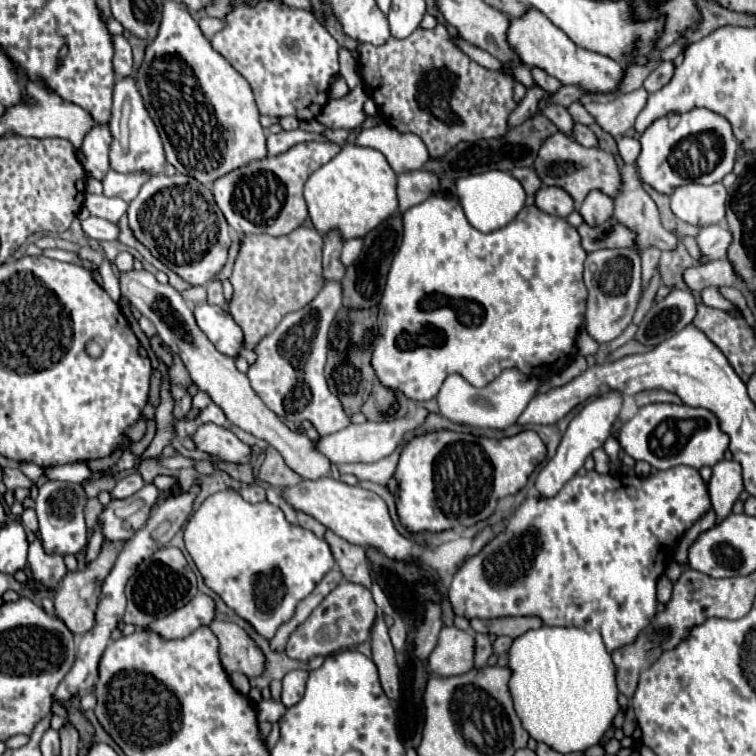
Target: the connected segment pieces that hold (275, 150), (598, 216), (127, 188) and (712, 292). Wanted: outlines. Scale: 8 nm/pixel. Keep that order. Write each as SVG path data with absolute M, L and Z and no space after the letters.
M289 130L289 132L279 132L279 134L269 134L267 136L267 154L273 156L273 154L281 154L285 150L289 150L291 146L299 144L299 142L309 142L309 140L325 140L329 142L327 138L323 138L323 134L309 134L309 132L303 132L303 130Z
M593 190L593 192L585 198L583 206L579 208L579 214L583 216L585 224L589 224L589 226L603 224L603 222L609 220L611 214L613 214L613 200L611 200L609 196L605 196L603 192Z
M109 170L105 180L103 180L103 194L105 196L119 196L125 202L131 202L139 188L149 180L149 172L117 172L117 170Z
M709 286L701 292L701 300L703 300L703 304L707 304L711 308L719 308L719 310L731 310L733 308L733 304L727 298L723 298L719 288L713 288L713 286Z

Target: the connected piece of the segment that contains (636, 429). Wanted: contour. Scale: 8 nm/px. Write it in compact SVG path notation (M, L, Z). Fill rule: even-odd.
M649 404L639 408L637 414L621 426L619 444L625 454L651 464L657 470L669 470L679 464L699 470L701 466L713 466L723 458L729 438L719 430L717 418L705 408L691 408L687 404Z

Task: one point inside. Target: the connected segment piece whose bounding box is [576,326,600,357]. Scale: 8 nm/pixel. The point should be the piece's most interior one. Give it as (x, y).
(586, 345)

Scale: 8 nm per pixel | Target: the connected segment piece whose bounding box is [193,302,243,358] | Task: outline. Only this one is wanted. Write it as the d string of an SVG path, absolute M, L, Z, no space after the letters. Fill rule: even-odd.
M209 302L195 304L193 314L199 328L209 336L215 348L235 358L237 352L243 348L243 332L235 324L231 314L225 312L221 306L213 306Z

